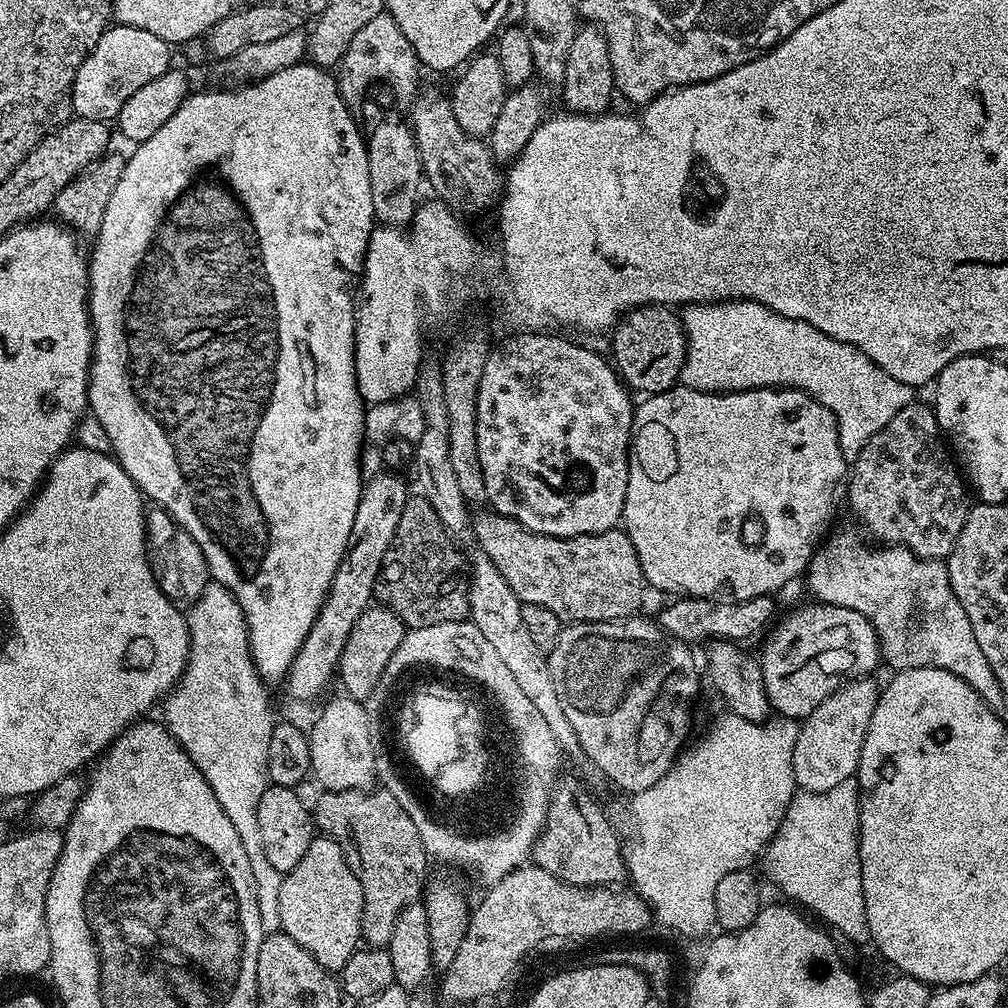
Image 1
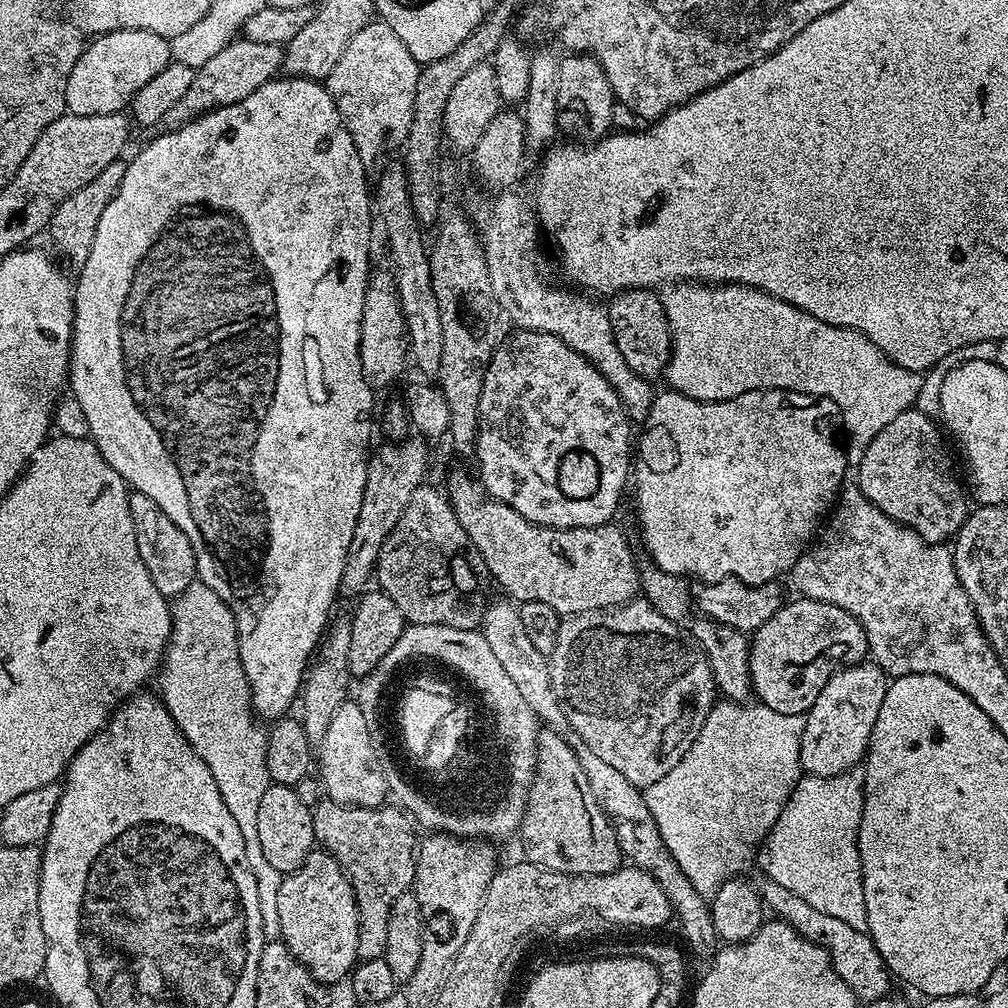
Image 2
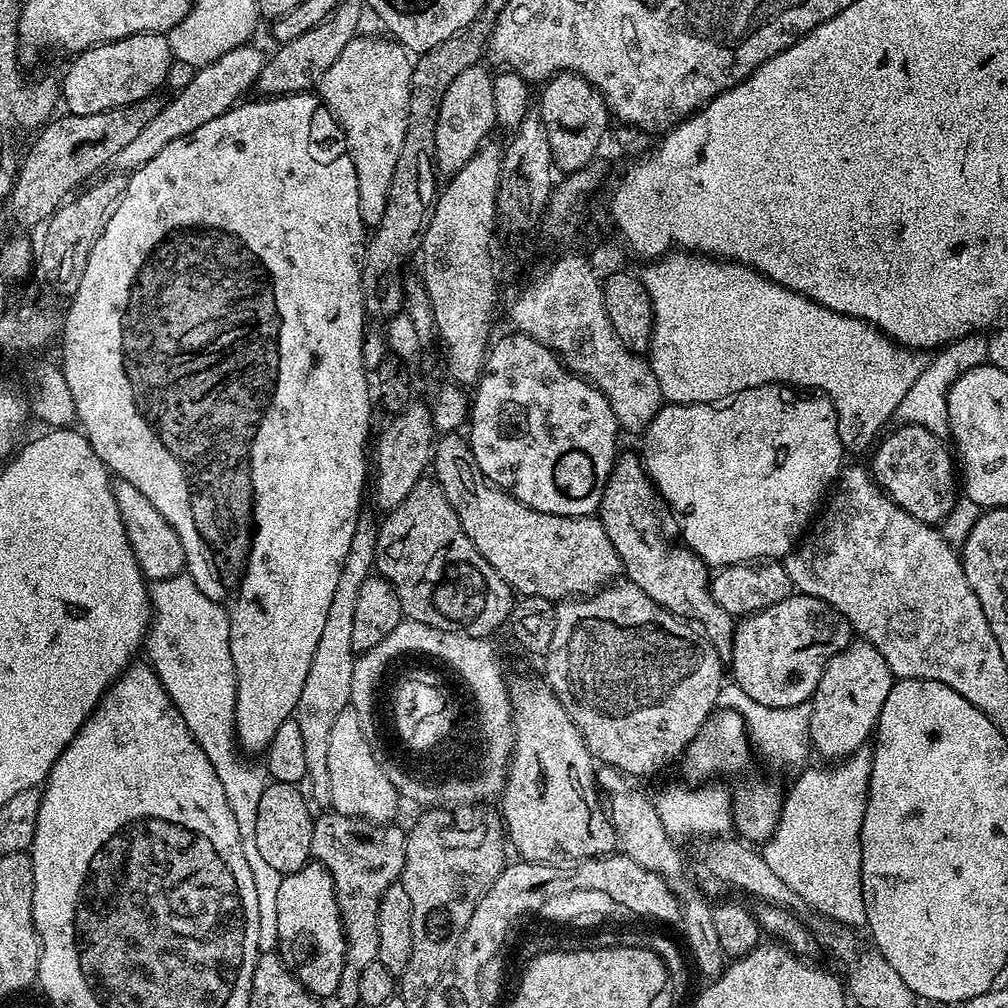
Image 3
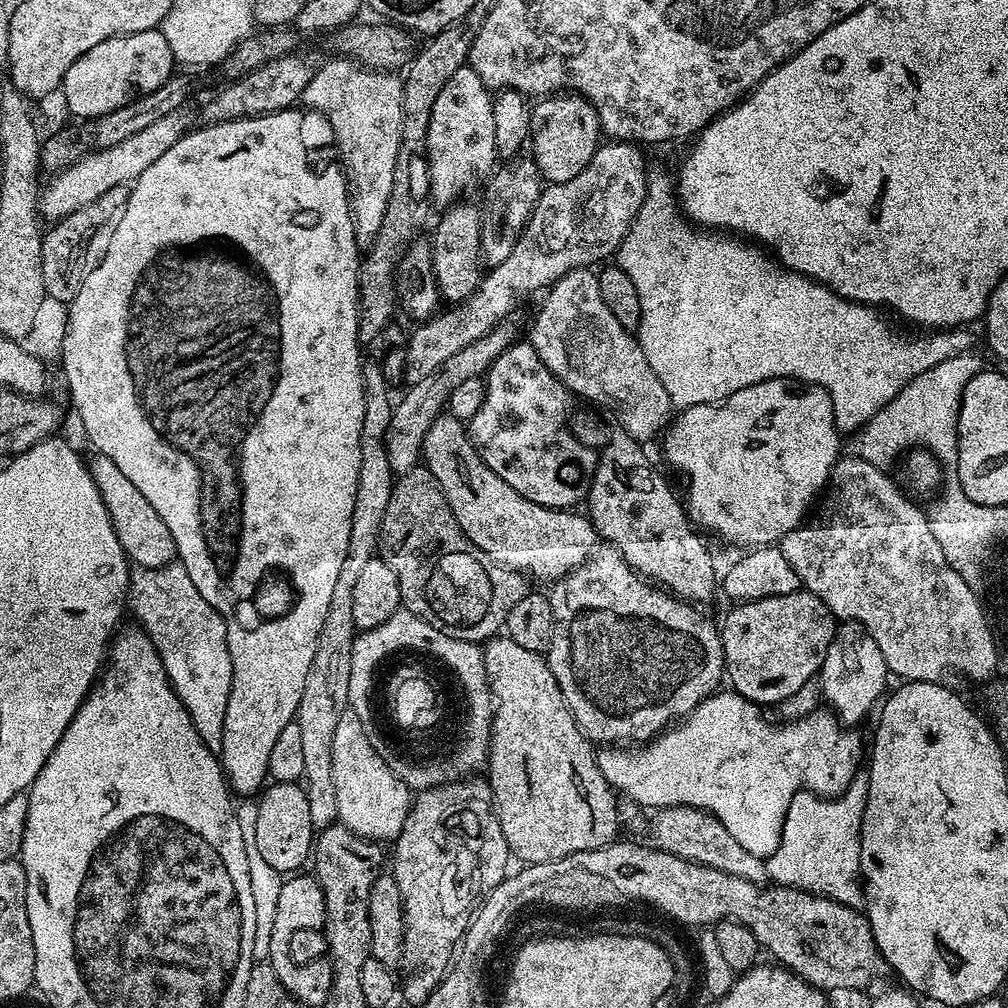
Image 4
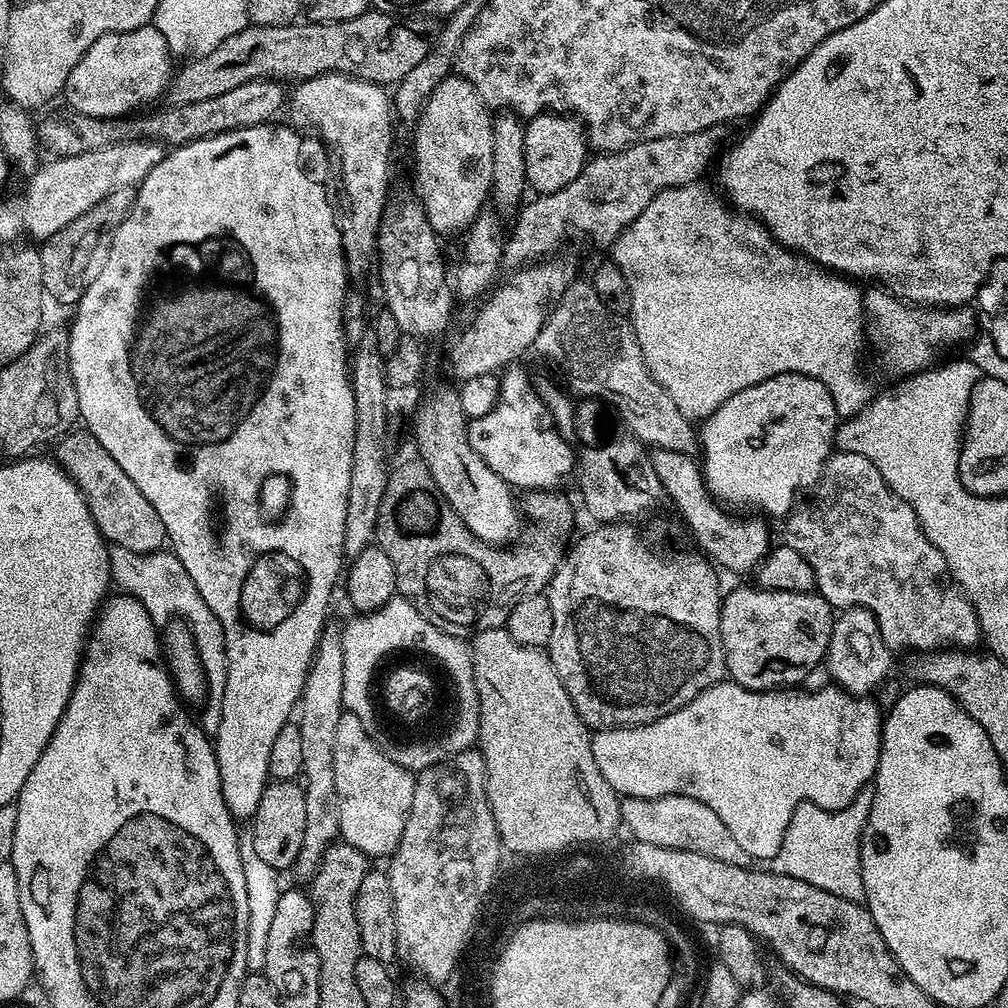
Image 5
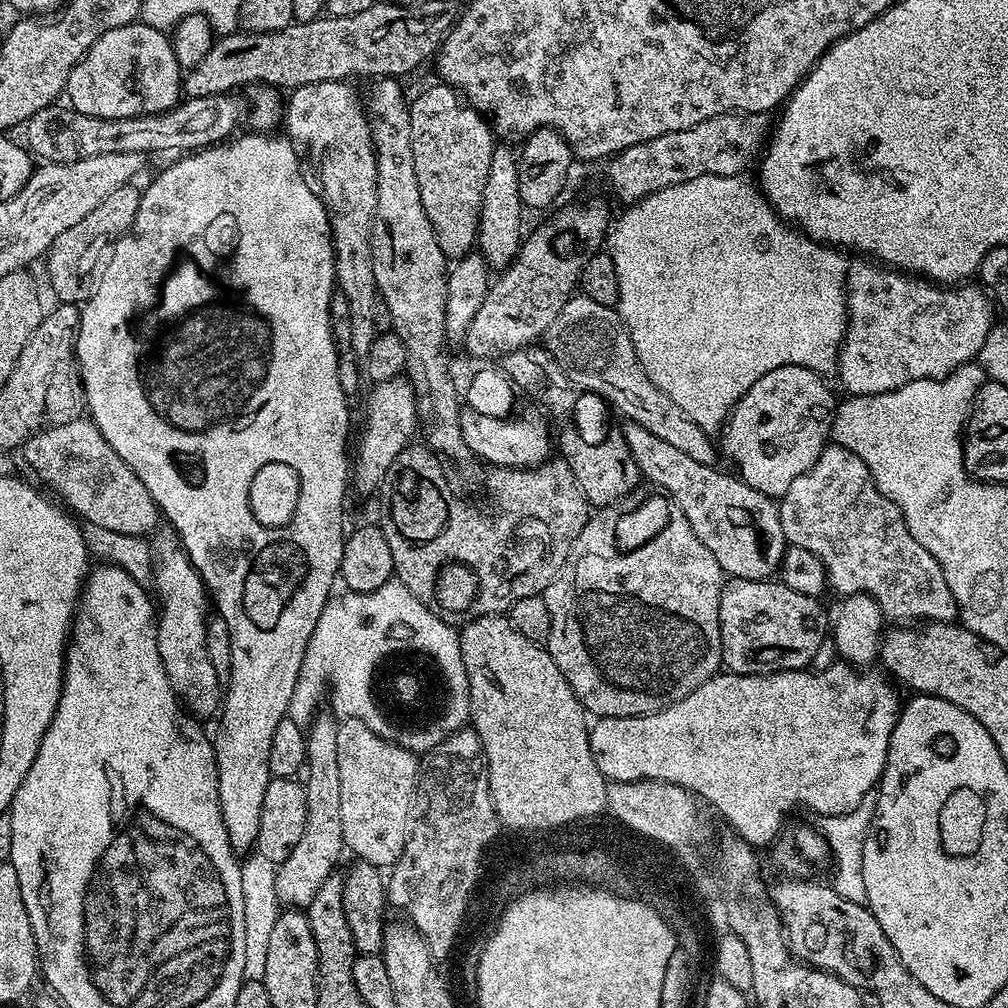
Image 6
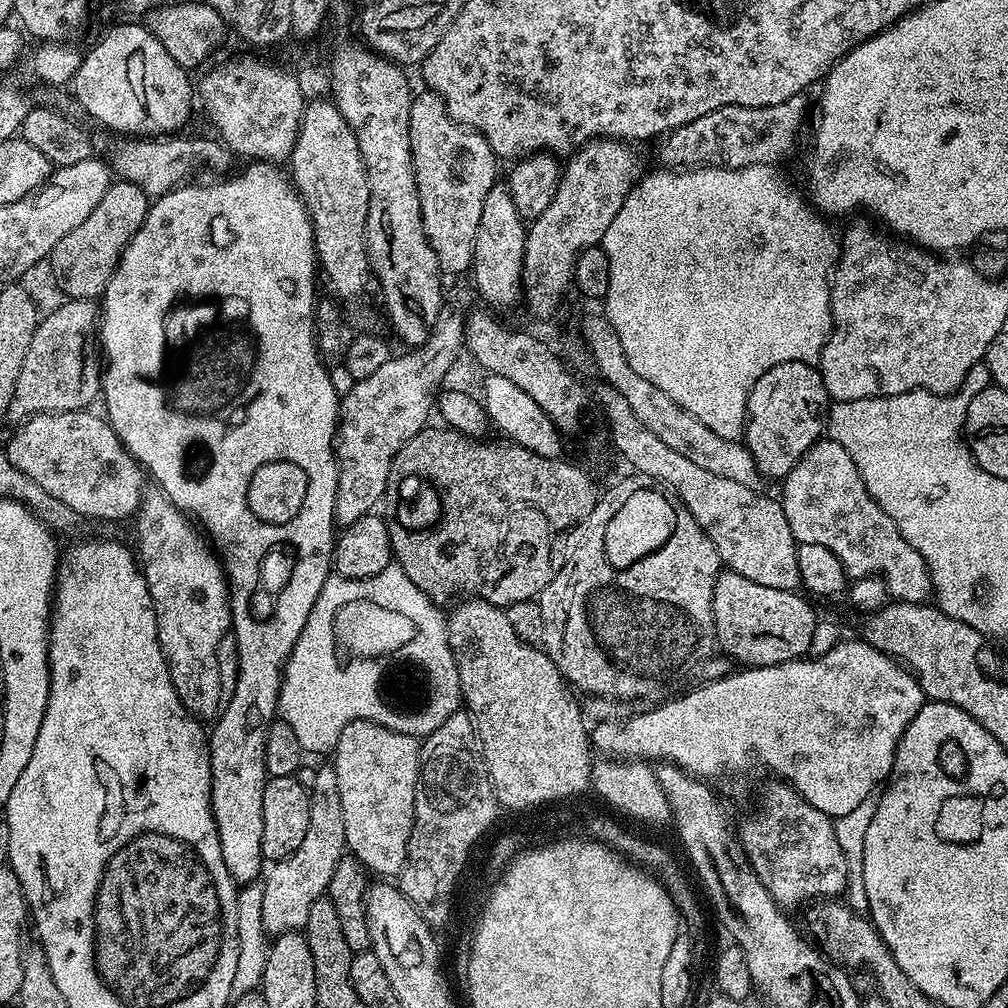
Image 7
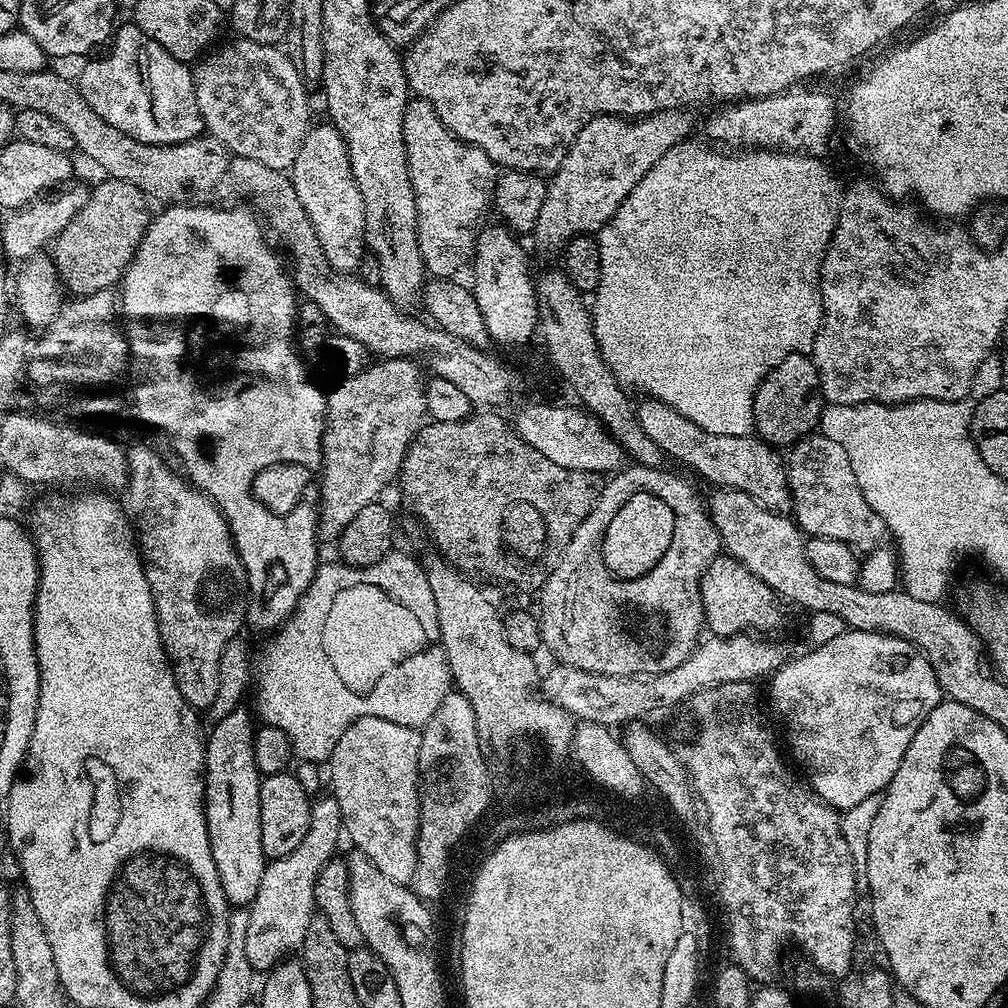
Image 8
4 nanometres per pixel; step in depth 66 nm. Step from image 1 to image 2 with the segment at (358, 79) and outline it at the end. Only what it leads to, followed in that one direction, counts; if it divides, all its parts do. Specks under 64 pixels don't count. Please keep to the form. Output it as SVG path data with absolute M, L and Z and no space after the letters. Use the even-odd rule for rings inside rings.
M376 18L362 26L342 53L342 58L330 70L326 87L340 112L343 127L354 138L358 154L366 166L387 150L388 144L403 145L414 114L415 90L421 65L406 50L406 42Z

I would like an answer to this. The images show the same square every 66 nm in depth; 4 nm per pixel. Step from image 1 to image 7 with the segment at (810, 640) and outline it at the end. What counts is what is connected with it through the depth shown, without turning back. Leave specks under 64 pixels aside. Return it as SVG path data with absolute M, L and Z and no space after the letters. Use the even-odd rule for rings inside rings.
M721 571L714 586L712 609L716 623L716 643L721 649L724 647L723 655L733 661L736 659L737 665L745 668L774 666L807 657L818 613L812 609L811 602L807 600L809 597L799 596L800 594L796 590L774 590L774 586L758 586L758 582L750 582L750 578L742 578L742 574Z

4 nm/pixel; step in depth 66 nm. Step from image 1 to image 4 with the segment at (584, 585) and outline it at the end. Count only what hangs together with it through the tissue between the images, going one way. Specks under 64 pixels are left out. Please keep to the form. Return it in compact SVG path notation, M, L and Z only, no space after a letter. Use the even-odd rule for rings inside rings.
M441 414L426 430L422 464L438 482L462 535L502 566L530 576L532 572L533 581L555 582L582 566L597 551L598 533L587 515L579 516L576 510L547 508L522 498L514 486L502 482L482 462L465 421L454 415Z

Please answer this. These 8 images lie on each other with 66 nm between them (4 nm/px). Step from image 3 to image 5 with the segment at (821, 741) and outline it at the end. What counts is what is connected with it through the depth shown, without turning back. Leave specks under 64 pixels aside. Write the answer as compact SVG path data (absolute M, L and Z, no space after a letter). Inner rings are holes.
M845 608L833 619L826 663L829 677L844 691L853 694L871 693L871 688L878 687L887 678L888 667L891 666L892 660L894 660L893 653L889 652L888 647L882 642L878 622L870 610L865 608Z

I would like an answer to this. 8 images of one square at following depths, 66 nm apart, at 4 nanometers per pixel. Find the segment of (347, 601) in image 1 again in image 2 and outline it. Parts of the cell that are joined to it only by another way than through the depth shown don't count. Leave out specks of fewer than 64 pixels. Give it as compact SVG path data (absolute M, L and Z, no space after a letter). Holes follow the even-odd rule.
M412 434L396 443L382 444L377 452L375 449L368 457L362 510L358 510L358 522L354 522L354 538L350 538L348 561L340 583L345 593L360 594L369 587L370 577L376 570L378 554L382 550L382 542L386 542L386 538L390 538L390 530L398 526L398 518L402 518L402 510L406 510L406 502L410 502L410 494L414 494L414 490L425 483L427 477L424 476L428 472L429 441L427 439Z

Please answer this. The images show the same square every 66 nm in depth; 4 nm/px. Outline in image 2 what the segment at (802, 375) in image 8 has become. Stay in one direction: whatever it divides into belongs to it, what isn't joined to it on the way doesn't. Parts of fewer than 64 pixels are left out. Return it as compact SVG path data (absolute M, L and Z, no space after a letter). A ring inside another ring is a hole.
M764 388L761 392L738 394L738 398L729 400L695 400L671 390L664 390L661 396L660 393L653 395L648 415L642 421L644 429L640 436L638 432L634 444L636 516L640 519L640 536L644 539L644 548L652 555L649 556L651 563L666 570L666 574L691 578L693 581L696 579L696 582L705 584L713 584L715 580L724 580L728 576L747 584L765 584L771 580L779 581L783 572L784 575L791 573L800 555L817 535L845 483L846 452L841 441L840 444L836 441L836 428L838 432L839 424L840 408L834 406L830 398L809 396L806 392L786 392L782 388Z

